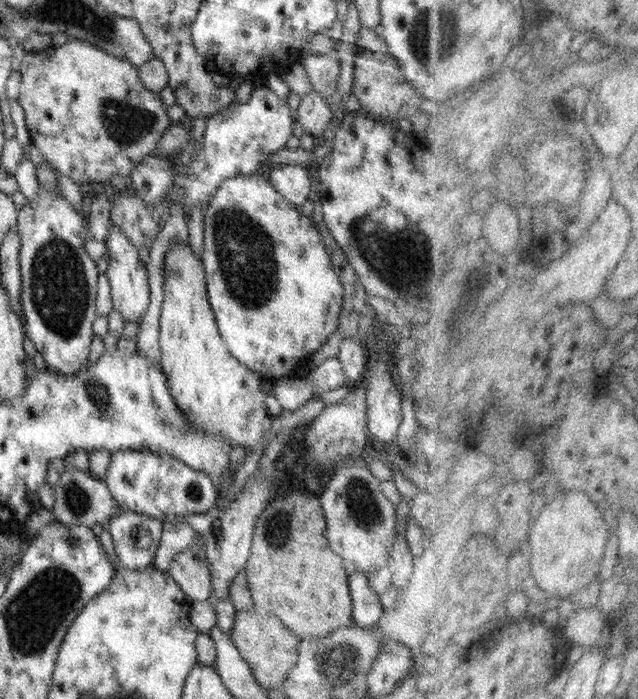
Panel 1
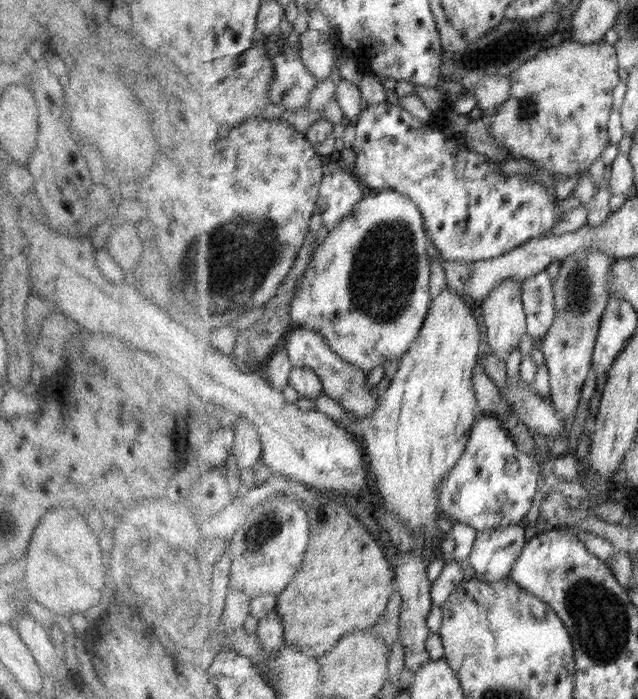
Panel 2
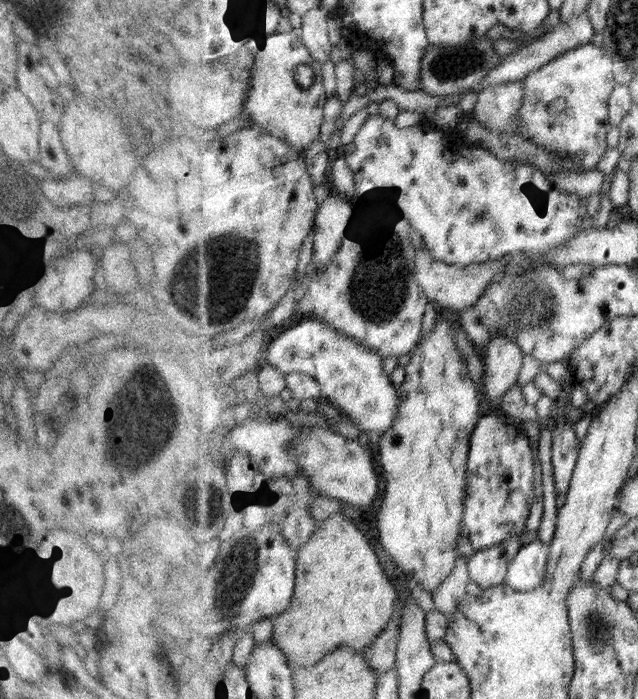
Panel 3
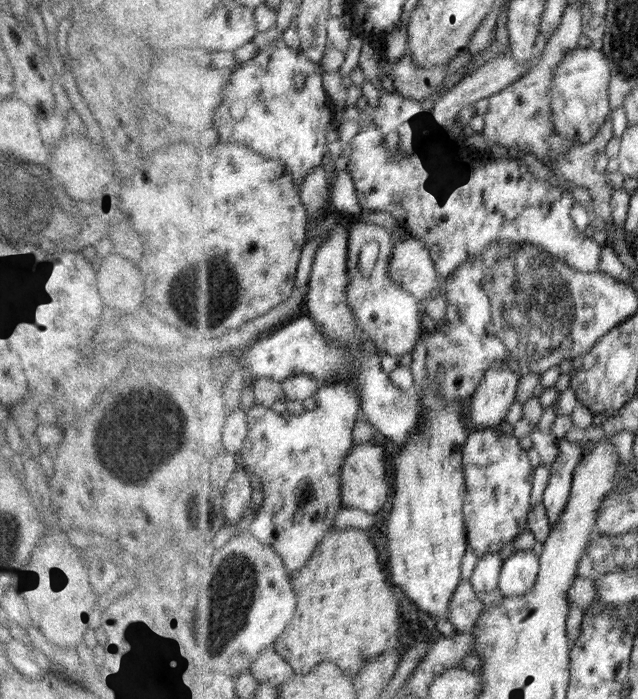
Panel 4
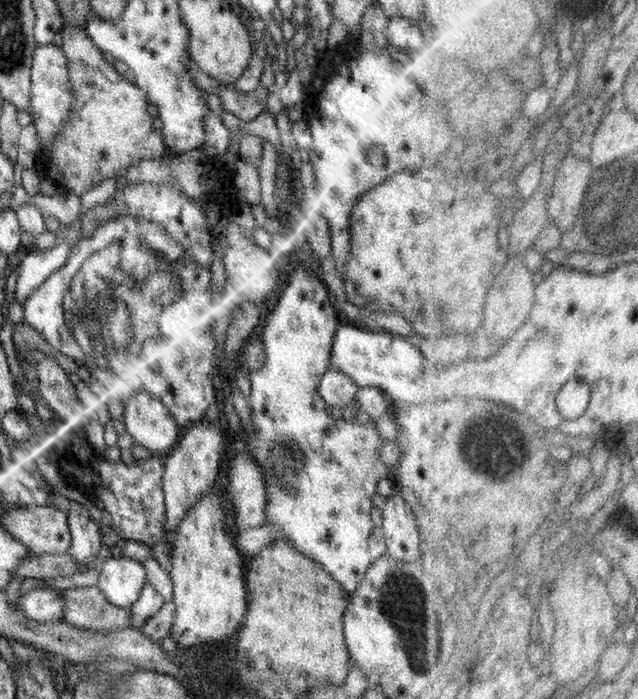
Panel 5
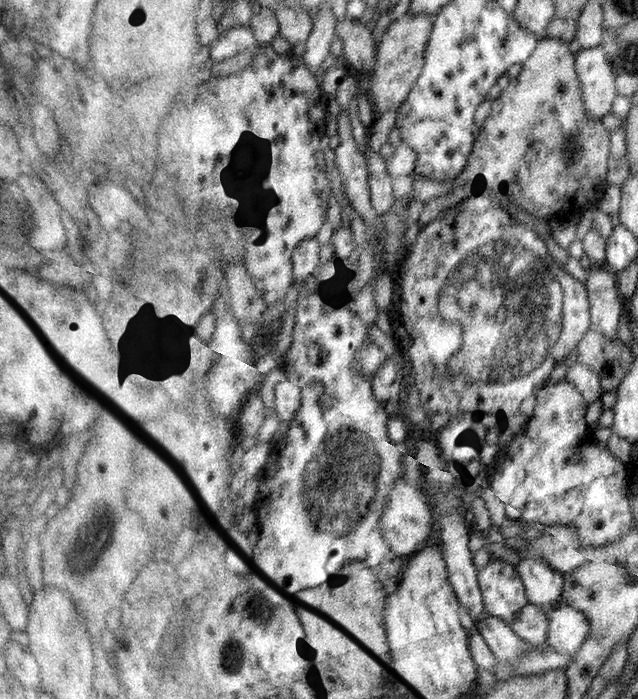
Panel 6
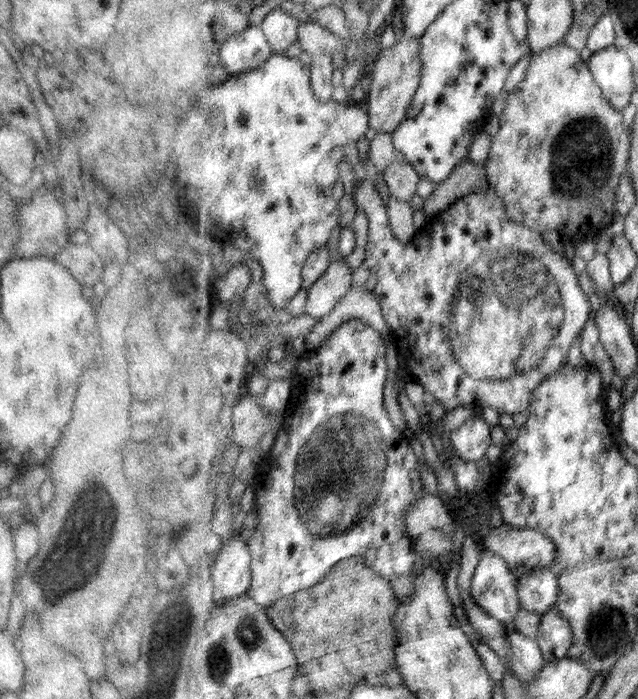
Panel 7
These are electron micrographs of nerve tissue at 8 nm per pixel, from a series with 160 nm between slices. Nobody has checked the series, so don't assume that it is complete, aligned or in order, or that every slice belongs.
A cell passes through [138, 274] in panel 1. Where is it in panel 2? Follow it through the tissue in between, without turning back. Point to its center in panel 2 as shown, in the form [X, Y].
[506, 320]

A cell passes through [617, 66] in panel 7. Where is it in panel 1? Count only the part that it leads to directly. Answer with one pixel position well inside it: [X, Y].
[85, 112]

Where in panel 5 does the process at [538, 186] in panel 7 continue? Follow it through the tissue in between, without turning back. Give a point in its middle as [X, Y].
[107, 128]

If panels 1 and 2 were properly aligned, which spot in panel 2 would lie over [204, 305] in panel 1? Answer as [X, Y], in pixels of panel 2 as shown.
[433, 305]

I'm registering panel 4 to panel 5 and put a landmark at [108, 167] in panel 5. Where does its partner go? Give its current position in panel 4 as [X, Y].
[533, 171]

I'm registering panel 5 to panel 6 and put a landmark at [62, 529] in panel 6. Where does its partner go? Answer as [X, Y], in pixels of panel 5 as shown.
[585, 538]

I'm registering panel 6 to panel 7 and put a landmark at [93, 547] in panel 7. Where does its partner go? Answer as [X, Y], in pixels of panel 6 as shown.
[108, 541]

